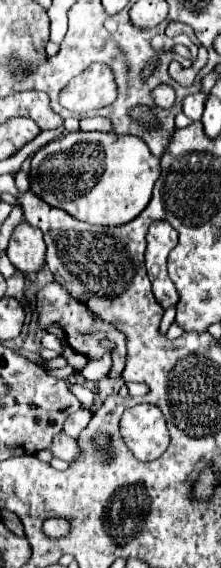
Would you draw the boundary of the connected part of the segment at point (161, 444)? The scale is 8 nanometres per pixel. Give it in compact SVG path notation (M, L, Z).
M139 404L126 409L120 421L120 432L139 461L161 457L169 445L165 417L155 405Z

